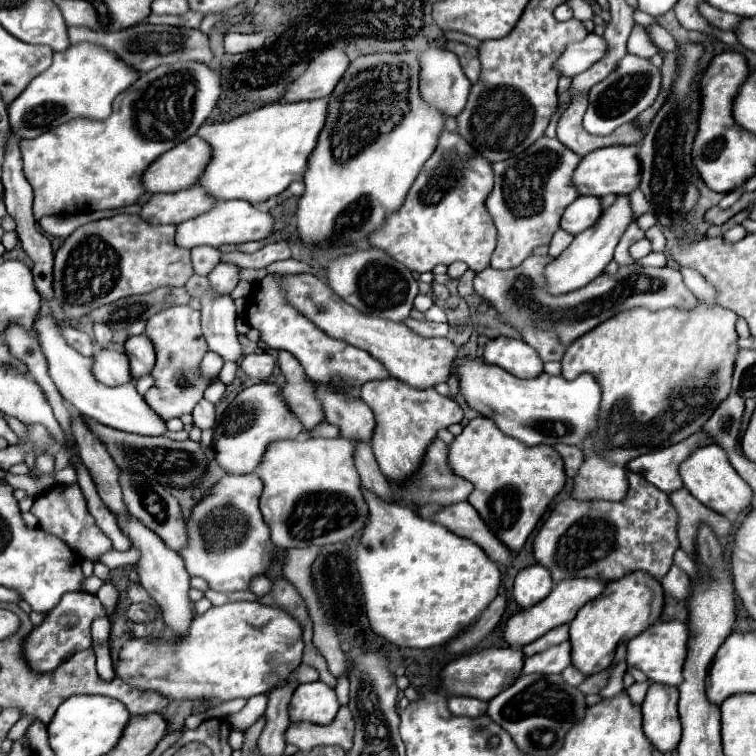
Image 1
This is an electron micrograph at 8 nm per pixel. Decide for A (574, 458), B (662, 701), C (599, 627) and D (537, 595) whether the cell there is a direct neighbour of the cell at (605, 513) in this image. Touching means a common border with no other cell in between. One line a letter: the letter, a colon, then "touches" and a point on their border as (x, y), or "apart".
A: apart
B: apart
C: touches (633, 573)
D: touches (547, 570)

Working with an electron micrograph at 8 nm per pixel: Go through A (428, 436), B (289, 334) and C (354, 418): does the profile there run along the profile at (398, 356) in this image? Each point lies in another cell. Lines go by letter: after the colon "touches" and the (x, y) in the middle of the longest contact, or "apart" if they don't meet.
A: touches (409, 385)
B: touches (330, 334)
C: apart

